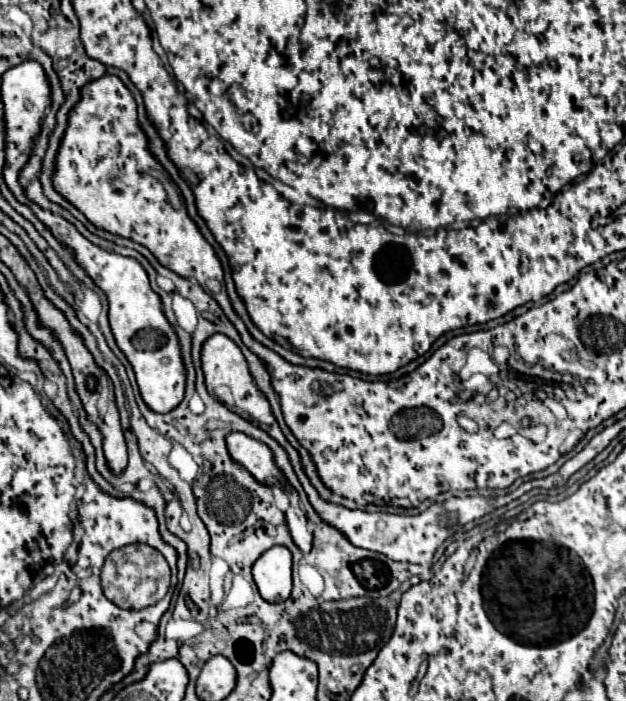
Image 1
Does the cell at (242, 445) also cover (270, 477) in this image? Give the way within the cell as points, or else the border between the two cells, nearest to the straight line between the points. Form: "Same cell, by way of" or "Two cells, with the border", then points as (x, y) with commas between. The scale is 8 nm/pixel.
Same cell, by way of (263, 456)

